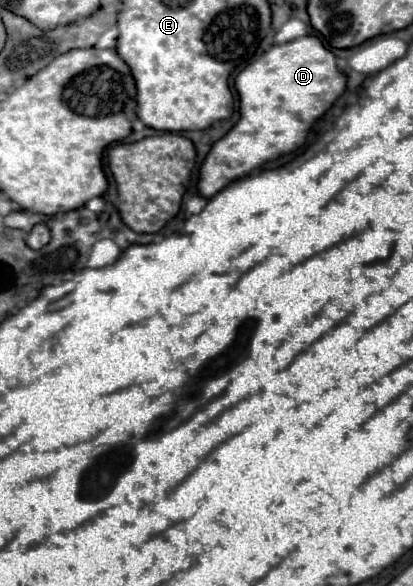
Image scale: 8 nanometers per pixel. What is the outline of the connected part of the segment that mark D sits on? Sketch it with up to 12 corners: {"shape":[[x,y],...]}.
{"shape":[[317,36],[275,44],[237,78],[241,120],[199,194],[291,154],[347,90]]}

